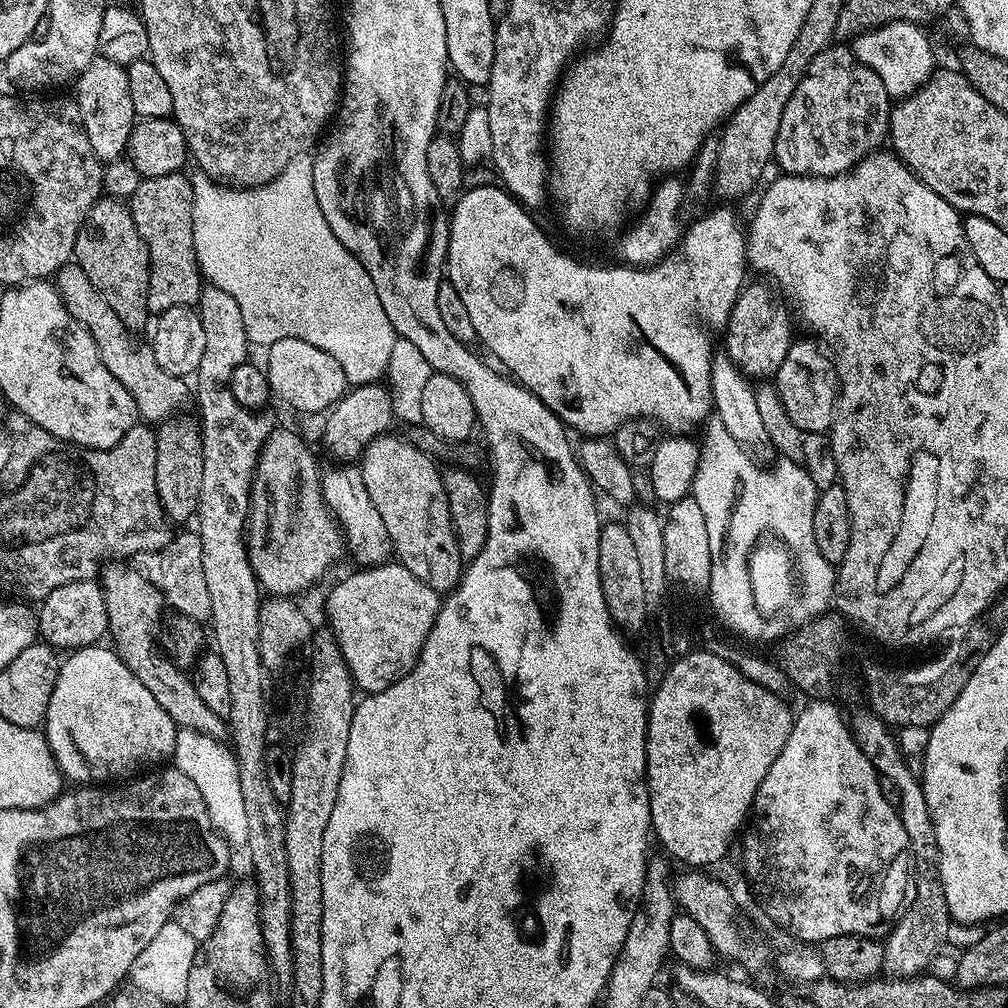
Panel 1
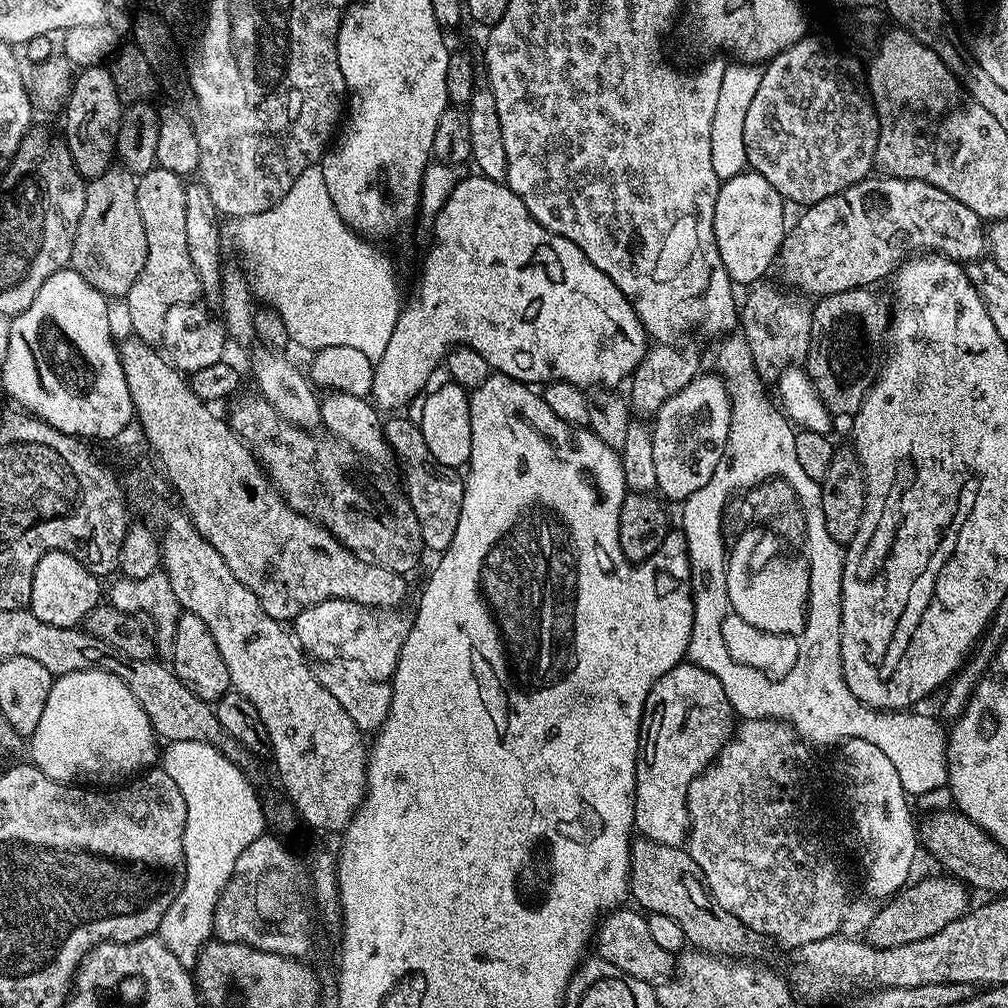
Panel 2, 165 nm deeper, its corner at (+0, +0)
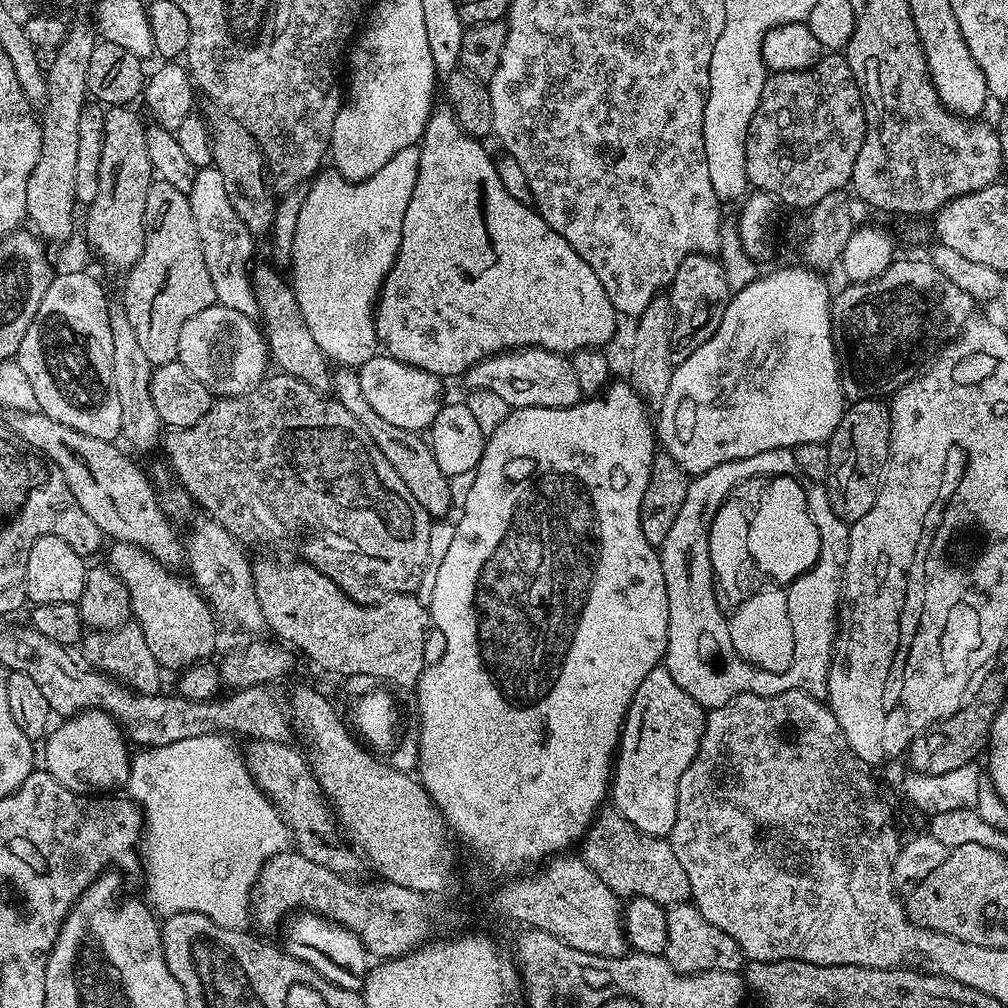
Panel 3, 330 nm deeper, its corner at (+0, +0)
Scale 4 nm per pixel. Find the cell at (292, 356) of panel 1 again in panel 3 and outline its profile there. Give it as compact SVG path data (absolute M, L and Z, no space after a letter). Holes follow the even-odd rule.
M387 354L374 355L359 365L357 376L359 388L366 402L385 418L386 422L391 422L402 429L410 429L412 432L429 429L437 417L438 410L444 405L443 381L438 376L411 367Z

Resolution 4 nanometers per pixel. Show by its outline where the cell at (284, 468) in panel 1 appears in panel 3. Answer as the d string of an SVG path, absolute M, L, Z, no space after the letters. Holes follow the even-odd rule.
M256 560L252 566L252 577L254 578L254 594L258 606L264 615L265 625L270 629L273 628L278 635L281 636L285 645L291 646L297 653L305 652L314 663L320 668L325 668L328 672L337 672L340 676L373 676L373 681L387 682L389 685L397 686L401 684L402 687L411 689L419 680L426 667L426 659L424 660L424 647L428 644L428 628L430 632L430 612L427 607L424 608L415 599L412 594L405 594L402 596L390 596L386 602L379 604L358 604L351 600L347 594L339 588L330 578L326 578L326 574L322 574L314 567L313 564L306 564L303 562L295 562L296 564L267 564L264 560Z

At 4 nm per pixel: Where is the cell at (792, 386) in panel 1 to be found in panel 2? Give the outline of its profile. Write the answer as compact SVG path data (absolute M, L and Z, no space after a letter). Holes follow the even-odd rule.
M872 286L842 290L838 294L819 297L812 309L812 341L806 357L806 371L812 379L818 398L822 398L828 411L836 418L855 416L864 399L868 397L872 383L878 379L878 361L885 351L886 333L890 328L890 300L876 291L880 290Z

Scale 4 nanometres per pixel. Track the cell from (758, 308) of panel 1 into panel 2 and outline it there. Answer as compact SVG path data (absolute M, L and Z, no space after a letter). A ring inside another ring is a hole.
M893 176L879 179L859 180L854 186L822 202L807 205L801 211L804 213L797 218L796 225L785 231L780 247L778 269L784 275L785 285L797 284L805 297L819 298L842 290L879 285L879 280L887 276L889 279L913 254L939 254L957 262L978 260L985 255L986 224L970 206L962 206L958 198L950 198L946 190L938 190L938 186L930 186L925 180L903 180Z

